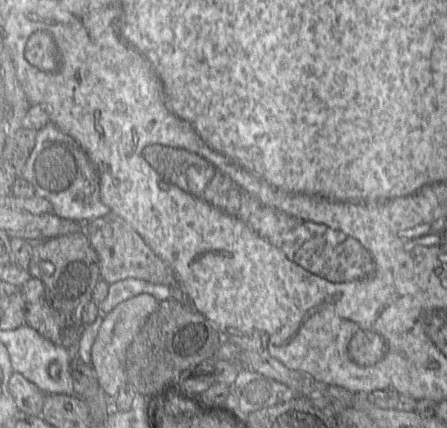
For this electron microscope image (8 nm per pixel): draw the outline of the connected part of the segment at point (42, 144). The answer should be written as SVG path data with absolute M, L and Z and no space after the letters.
M51 122L37 131L35 145L22 170L21 178L34 187L35 196L47 199L52 204L52 213L62 219L87 222L110 212L110 208L101 201L99 176L87 154L72 137Z

